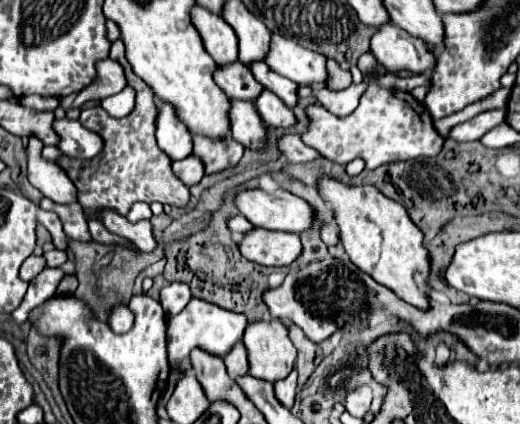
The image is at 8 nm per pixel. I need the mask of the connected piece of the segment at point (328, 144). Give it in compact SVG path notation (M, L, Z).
M370 86L362 98L360 106L346 118L338 118L324 110L320 104L308 106L306 114L312 124L302 140L316 148L328 160L346 166L354 158L362 158L368 170L374 170L382 164L404 162L418 156L434 156L442 150L444 138L434 128L430 112L424 104L412 98L408 92Z

